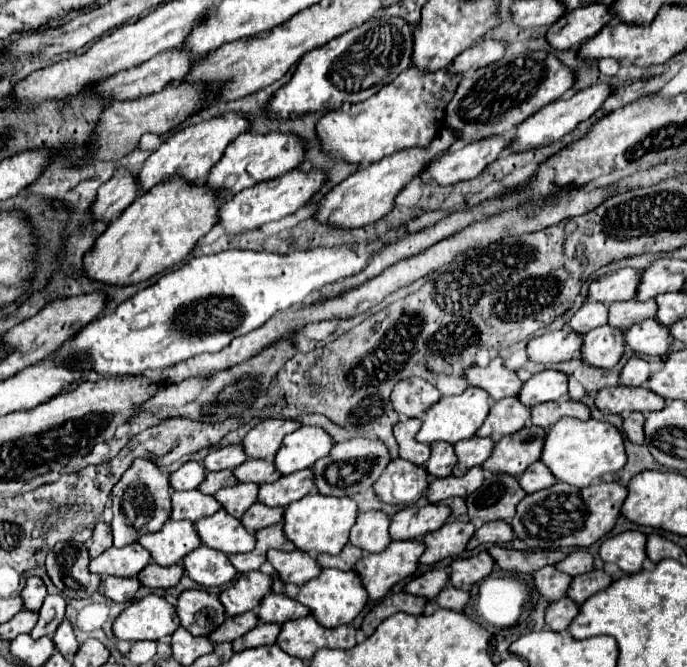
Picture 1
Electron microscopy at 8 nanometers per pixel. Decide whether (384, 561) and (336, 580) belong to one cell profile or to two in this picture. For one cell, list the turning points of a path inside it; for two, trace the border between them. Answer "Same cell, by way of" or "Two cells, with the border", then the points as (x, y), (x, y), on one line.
Two cells, with the border (354, 570), (356, 570), (356, 573), (360, 578), (360, 583), (364, 586), (365, 594), (368, 594), (369, 599)

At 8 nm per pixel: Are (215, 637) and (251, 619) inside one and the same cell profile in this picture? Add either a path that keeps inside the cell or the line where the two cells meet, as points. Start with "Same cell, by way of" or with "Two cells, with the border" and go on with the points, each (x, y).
Same cell, by way of (239, 629)

